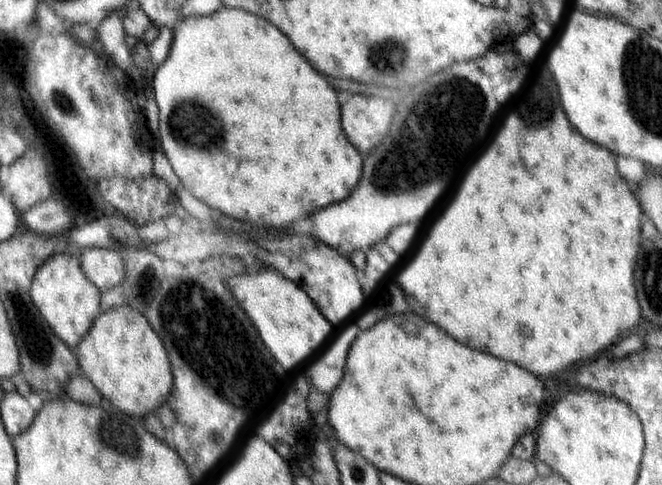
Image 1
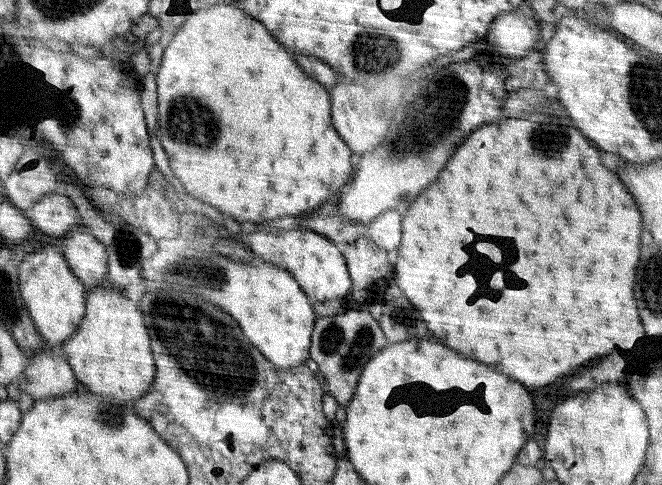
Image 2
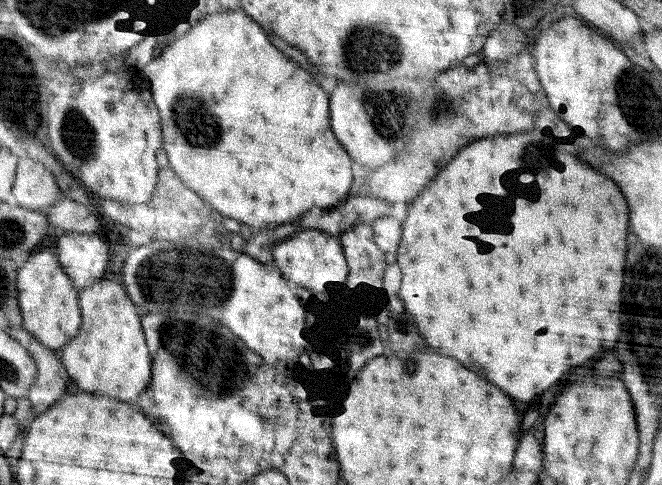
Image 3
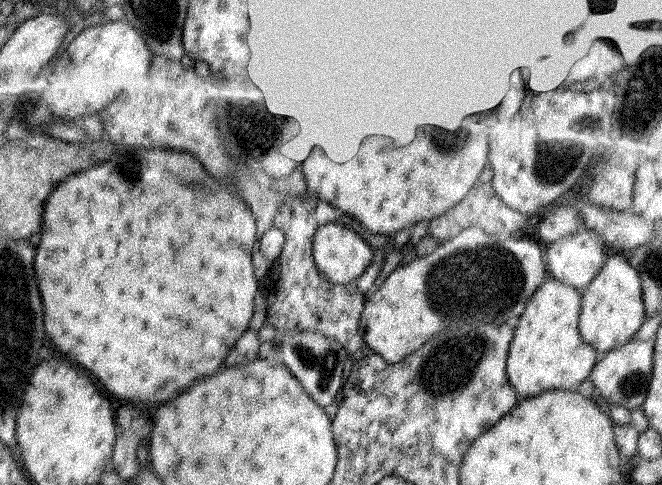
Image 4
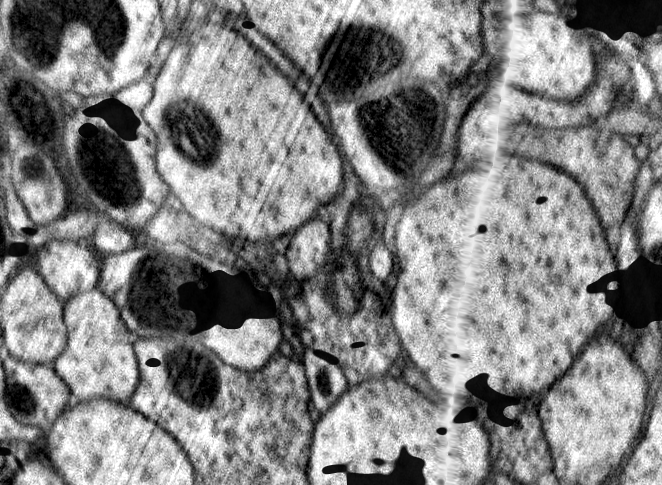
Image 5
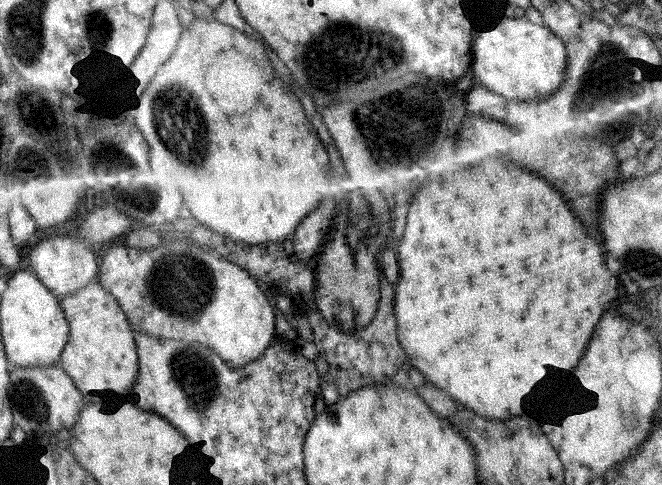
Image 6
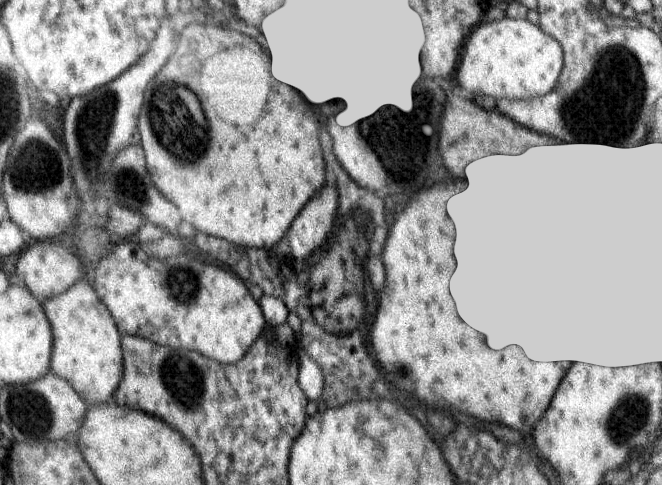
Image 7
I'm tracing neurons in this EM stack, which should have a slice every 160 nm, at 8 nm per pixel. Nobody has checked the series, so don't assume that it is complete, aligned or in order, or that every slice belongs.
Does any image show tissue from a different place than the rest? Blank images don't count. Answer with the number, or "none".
none

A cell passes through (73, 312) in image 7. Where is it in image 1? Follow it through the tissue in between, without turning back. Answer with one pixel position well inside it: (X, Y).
(125, 360)

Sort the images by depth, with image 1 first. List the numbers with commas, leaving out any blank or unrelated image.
1, 2, 3, 4, 5, 6, 7

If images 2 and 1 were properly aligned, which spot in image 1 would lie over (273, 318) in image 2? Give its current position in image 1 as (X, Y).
(287, 328)

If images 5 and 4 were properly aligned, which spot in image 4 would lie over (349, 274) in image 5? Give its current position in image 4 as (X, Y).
(303, 267)

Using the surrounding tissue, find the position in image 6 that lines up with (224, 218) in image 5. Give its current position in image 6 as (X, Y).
(230, 210)

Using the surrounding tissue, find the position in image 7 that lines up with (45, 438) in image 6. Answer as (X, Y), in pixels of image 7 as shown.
(39, 439)

